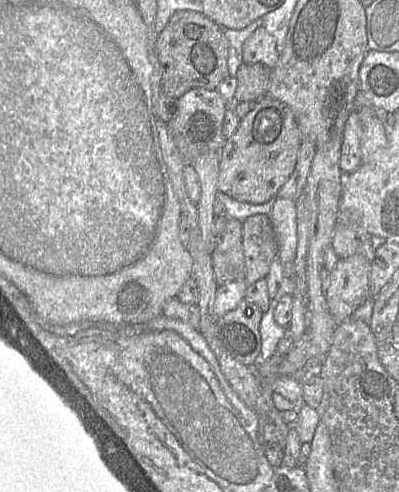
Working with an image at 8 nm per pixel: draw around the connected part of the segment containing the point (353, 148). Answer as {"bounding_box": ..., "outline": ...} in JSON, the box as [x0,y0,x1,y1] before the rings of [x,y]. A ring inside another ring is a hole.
{"bounding_box":[339,109,362,174],"outline":[[[354,109],[345,123],[339,165],[344,174],[356,171],[361,164],[362,127],[359,114]]]}

